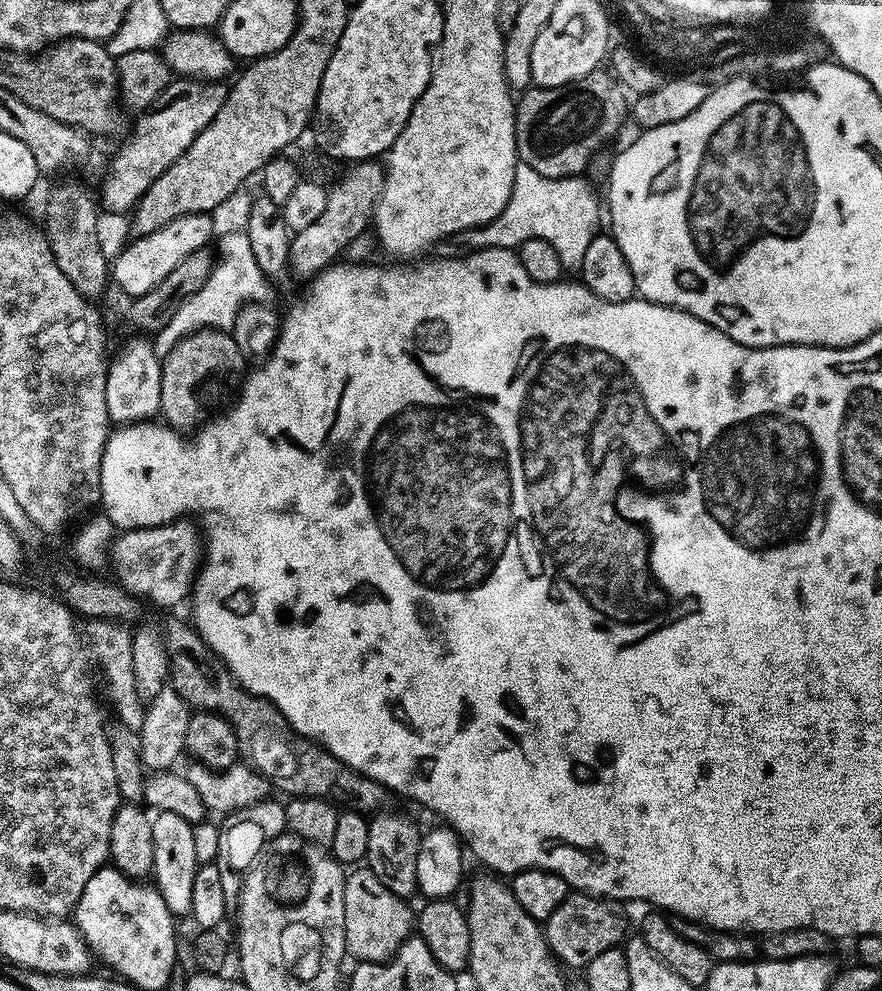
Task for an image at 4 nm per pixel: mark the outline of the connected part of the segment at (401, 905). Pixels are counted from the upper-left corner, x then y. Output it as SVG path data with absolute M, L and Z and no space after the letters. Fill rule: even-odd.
M367 866L349 871L344 878L344 951L353 961L366 964L382 964L390 960L414 932L414 908L407 904L405 897L393 892L389 885L372 873Z

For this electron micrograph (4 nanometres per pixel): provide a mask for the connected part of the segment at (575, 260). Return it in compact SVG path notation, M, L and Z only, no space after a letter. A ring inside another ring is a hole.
M517 163L514 186L506 210L502 210L502 214L494 222L463 233L462 240L465 240L472 250L516 250L522 242L530 242L530 238L542 238L542 242L550 242L550 246L558 250L558 258L562 258L562 266L566 270L579 270L586 249L601 231L600 216L602 220L601 197L600 200L596 197L595 190L584 179L583 175L546 178L546 174L538 174L534 166Z

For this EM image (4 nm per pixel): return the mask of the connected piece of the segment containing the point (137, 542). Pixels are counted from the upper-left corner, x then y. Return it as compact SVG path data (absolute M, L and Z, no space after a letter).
M181 518L162 526L132 526L110 545L110 566L124 591L160 608L172 608L189 599L196 573L202 567L202 532L191 519Z

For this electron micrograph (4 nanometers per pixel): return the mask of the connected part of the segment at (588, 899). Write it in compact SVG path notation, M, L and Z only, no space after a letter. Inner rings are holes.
M579 890L573 891L543 925L544 936L552 949L552 955L561 965L569 964L572 968L583 969L594 958L598 958L602 950L617 947L625 939L624 931L628 928L624 908L625 905L619 900L594 896Z

